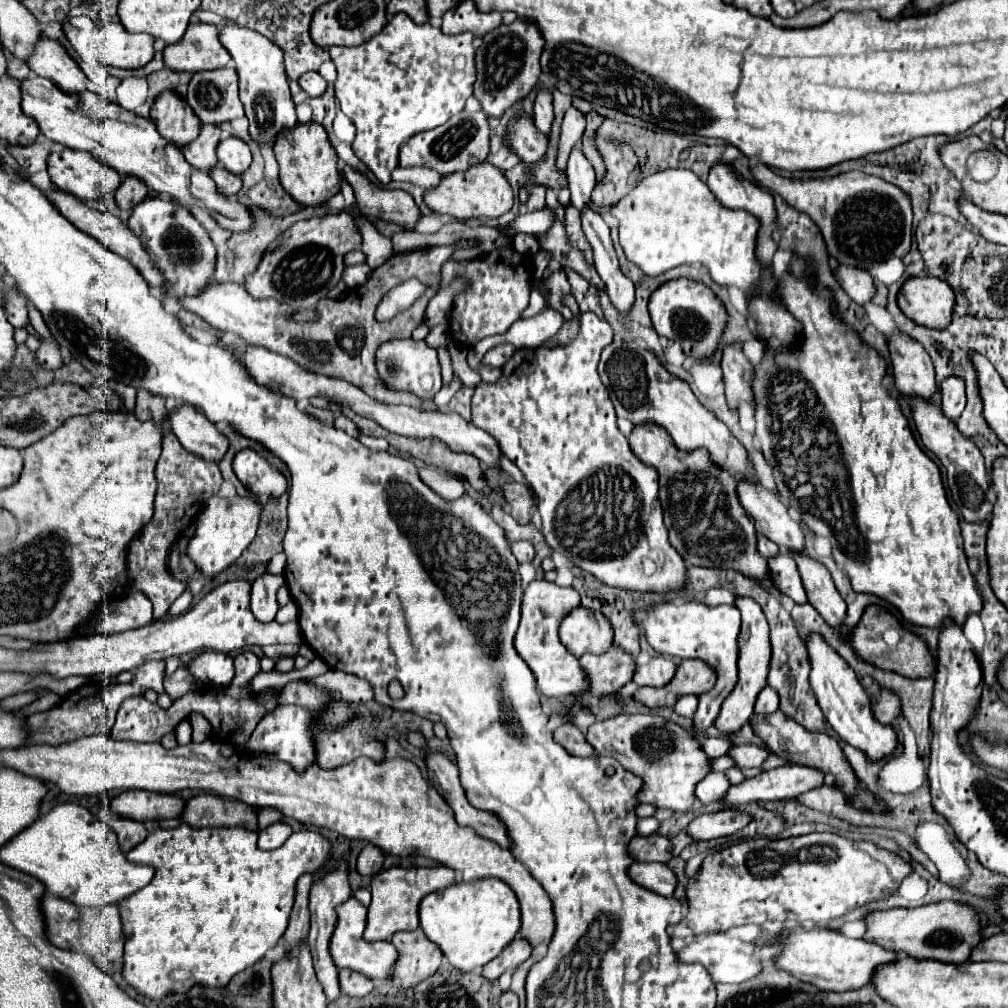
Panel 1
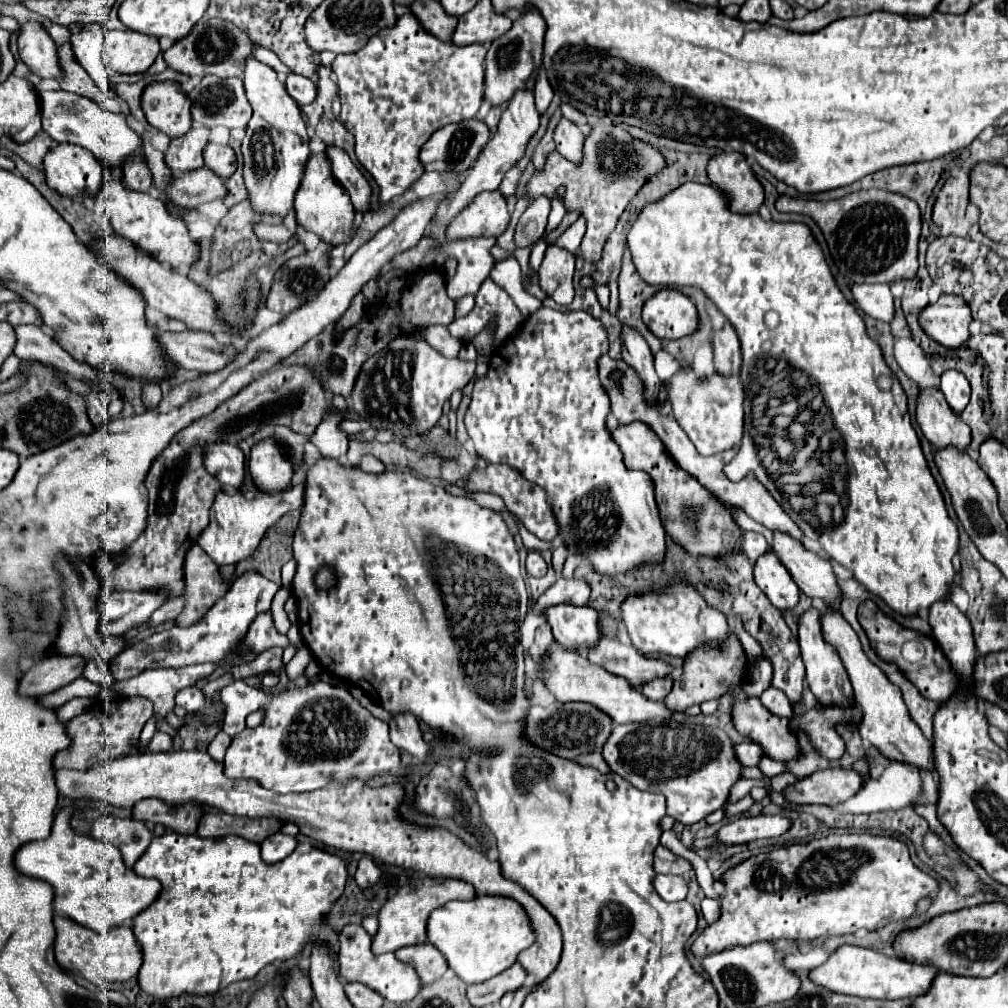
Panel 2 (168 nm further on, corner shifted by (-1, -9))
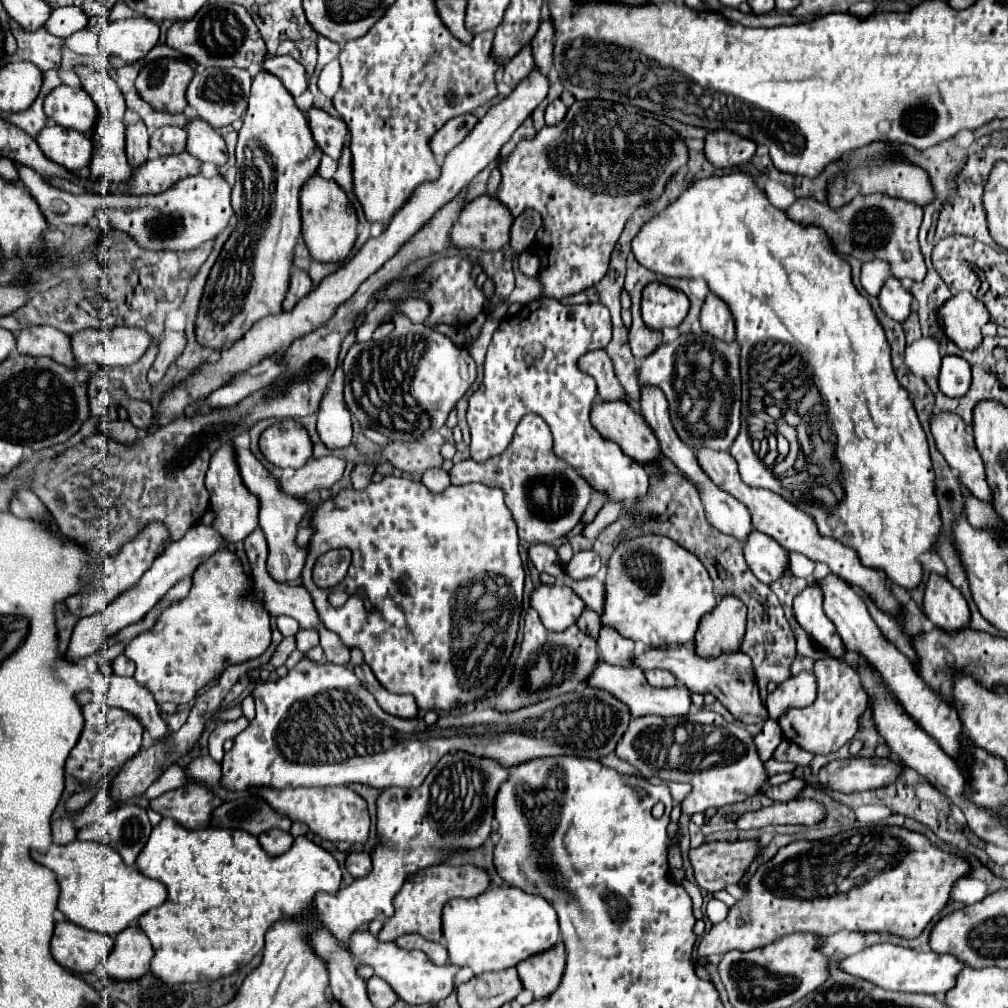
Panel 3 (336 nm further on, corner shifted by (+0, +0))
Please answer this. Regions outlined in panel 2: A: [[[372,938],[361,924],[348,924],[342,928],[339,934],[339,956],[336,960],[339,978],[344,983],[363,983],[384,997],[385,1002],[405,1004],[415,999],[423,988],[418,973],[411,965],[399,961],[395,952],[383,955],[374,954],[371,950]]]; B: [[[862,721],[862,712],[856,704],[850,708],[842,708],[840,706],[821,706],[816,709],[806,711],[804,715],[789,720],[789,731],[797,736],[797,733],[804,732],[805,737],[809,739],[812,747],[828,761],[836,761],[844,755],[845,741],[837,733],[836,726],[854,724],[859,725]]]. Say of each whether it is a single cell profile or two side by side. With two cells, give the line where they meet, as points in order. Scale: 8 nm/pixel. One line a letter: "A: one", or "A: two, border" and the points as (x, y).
A: one
B: one

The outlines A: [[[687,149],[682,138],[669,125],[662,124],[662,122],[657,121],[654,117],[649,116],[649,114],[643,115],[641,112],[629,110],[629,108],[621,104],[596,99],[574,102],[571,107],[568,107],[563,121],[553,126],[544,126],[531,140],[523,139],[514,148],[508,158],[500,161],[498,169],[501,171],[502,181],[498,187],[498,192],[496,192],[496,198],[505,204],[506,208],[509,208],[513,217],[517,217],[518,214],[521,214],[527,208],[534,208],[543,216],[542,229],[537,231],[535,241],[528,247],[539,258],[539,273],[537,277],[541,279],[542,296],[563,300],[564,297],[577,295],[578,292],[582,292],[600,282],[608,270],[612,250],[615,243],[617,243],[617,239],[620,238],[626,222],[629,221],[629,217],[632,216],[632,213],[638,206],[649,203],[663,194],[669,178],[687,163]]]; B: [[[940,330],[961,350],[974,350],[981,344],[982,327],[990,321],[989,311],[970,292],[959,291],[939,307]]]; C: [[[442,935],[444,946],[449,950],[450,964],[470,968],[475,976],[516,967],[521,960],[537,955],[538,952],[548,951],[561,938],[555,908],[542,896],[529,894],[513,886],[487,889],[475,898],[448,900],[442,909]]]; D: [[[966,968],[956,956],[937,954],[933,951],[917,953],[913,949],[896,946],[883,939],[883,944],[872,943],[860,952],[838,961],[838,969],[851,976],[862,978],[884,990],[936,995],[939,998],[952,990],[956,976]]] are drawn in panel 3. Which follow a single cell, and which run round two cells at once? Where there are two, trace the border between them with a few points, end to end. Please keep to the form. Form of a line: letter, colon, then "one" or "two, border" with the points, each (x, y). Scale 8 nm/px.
A: one
B: one
C: one
D: one

